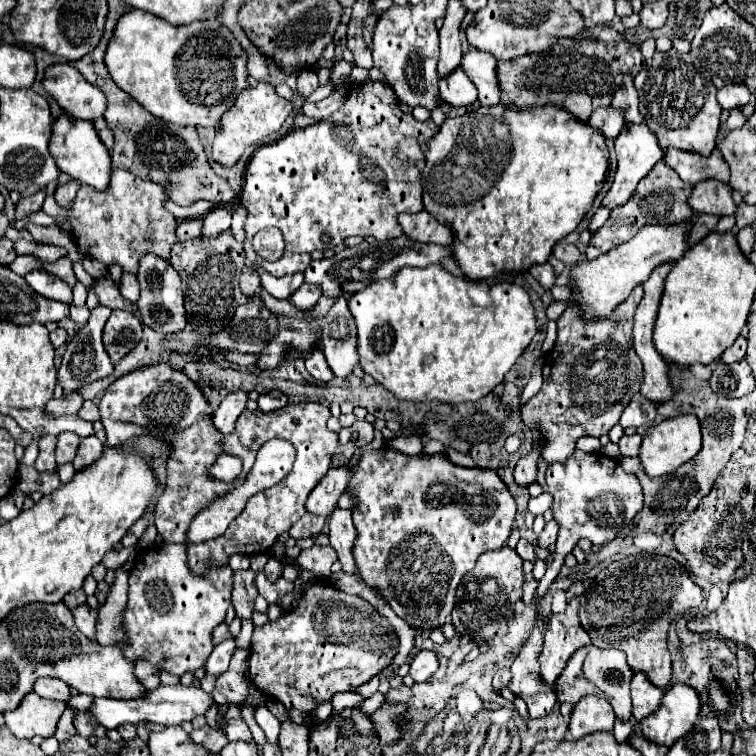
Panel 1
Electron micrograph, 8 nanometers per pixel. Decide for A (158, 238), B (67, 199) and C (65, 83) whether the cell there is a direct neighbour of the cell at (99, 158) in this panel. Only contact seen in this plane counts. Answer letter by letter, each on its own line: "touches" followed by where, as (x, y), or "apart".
A: touches (97, 189)
B: touches (77, 180)
C: touches (76, 117)

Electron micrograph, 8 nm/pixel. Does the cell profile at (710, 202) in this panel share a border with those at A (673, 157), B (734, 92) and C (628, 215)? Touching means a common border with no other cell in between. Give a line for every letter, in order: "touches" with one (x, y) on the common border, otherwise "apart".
A: touches (711, 177)
B: apart
C: touches (688, 200)

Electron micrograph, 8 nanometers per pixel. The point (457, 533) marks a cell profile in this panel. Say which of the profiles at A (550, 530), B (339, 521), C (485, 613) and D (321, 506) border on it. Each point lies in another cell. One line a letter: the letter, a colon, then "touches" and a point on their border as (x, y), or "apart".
A: apart
B: touches (354, 543)
C: touches (467, 573)
D: touches (351, 477)

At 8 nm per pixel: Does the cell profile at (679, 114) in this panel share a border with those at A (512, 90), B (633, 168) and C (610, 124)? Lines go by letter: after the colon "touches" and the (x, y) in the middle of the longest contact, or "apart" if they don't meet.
A: touches (640, 69)
B: touches (655, 134)
C: apart

